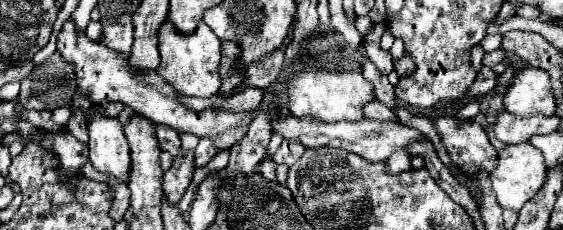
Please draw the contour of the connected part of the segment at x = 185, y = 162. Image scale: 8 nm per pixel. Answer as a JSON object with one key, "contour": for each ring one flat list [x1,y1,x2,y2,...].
{"contour":[[180,150,180,154,174,158,174,166,168,172,164,172,162,188,168,204,176,206,180,202,192,180,192,172,194,172,194,154]]}

